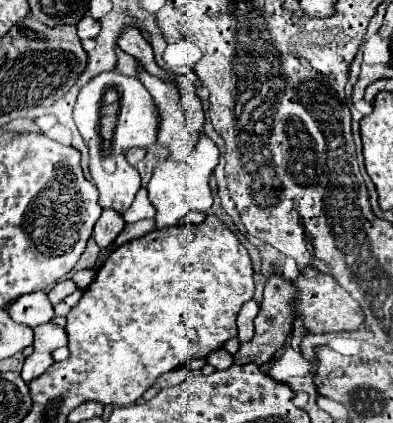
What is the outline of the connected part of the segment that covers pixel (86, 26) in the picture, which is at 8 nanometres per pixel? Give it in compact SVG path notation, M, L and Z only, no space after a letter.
M84 16L84 18L78 22L78 36L80 36L82 40L86 40L86 38L96 38L98 32L100 32L100 22L98 22L98 20L94 20L94 18L90 18L90 16Z

